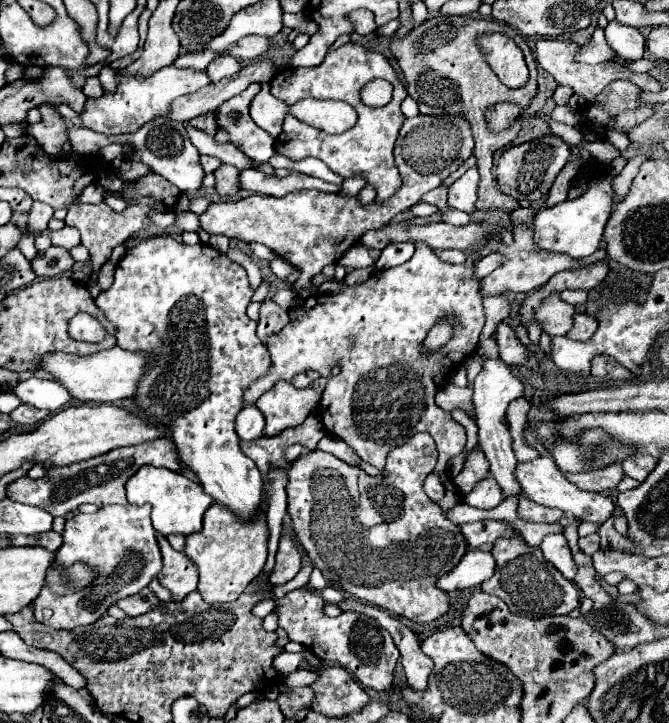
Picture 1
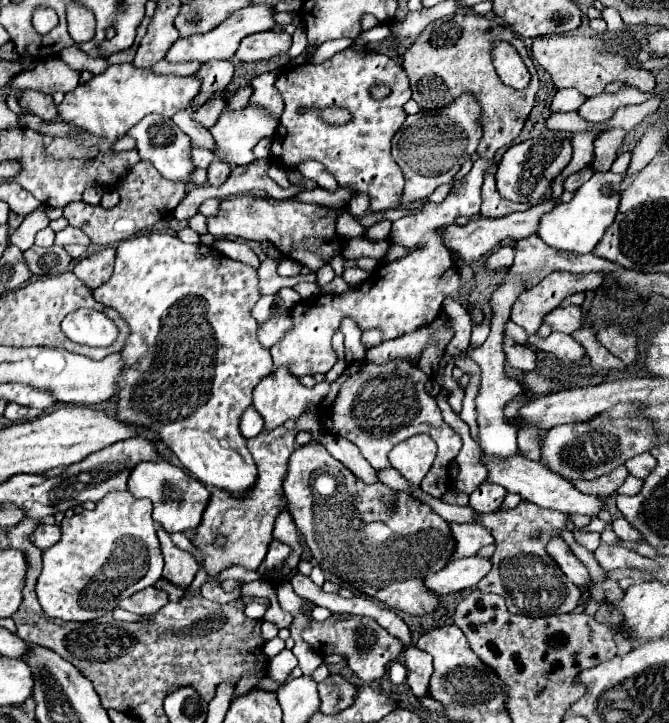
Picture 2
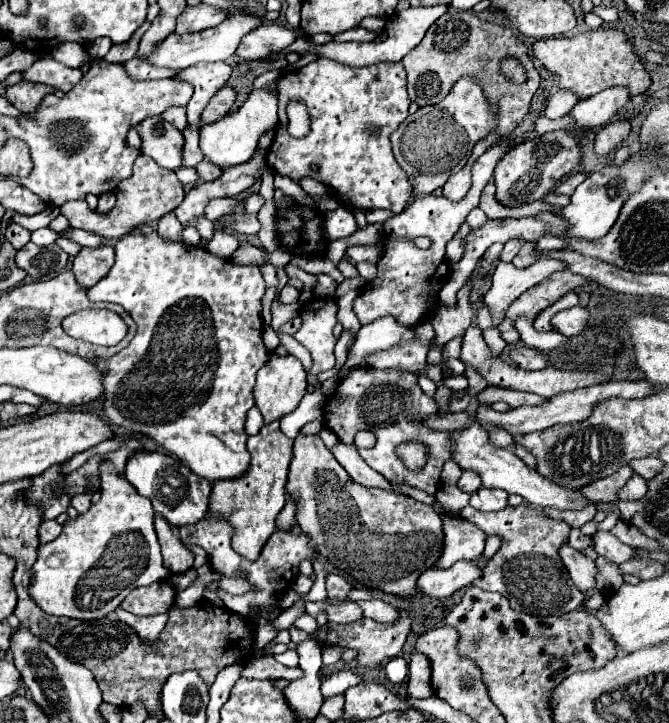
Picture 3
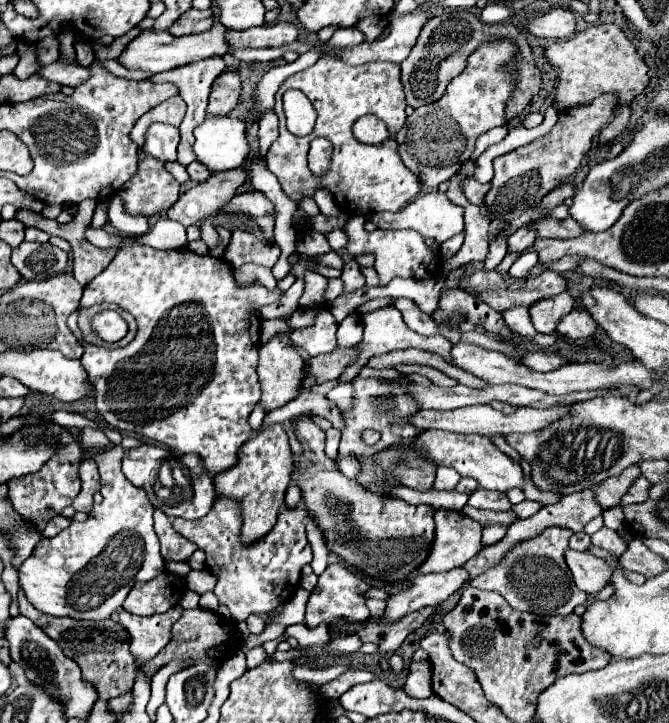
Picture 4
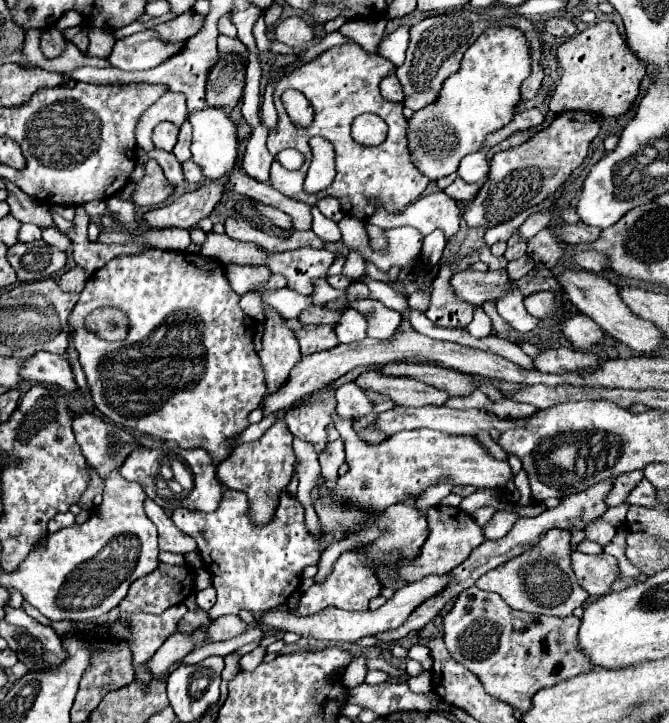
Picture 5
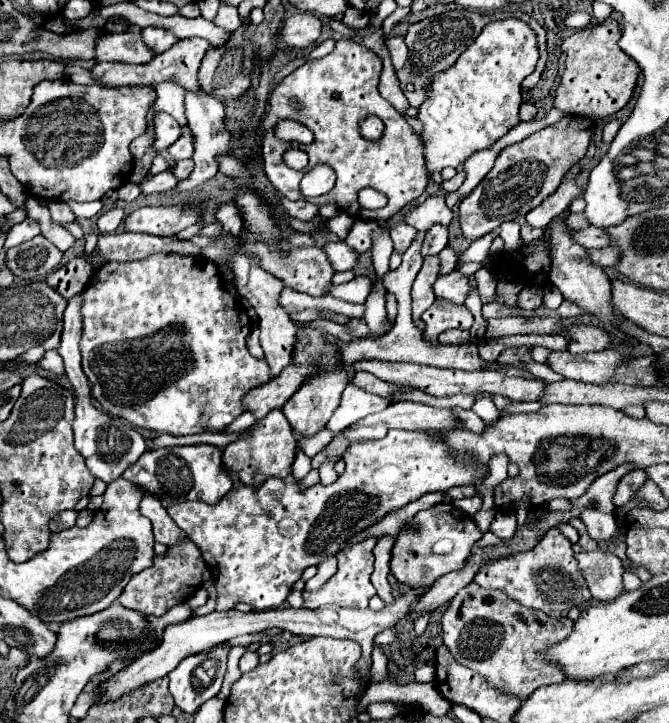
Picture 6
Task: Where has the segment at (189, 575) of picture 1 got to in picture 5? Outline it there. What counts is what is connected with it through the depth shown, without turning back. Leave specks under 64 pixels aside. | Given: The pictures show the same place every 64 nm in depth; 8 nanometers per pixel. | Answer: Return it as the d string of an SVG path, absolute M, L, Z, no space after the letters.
M150 498L146 500L146 514L148 518L156 524L158 528L158 536L160 536L160 550L166 550L166 552L174 552L174 554L188 554L188 552L194 552L196 550L196 542L182 534L174 522L166 516L166 512L156 504L152 502Z

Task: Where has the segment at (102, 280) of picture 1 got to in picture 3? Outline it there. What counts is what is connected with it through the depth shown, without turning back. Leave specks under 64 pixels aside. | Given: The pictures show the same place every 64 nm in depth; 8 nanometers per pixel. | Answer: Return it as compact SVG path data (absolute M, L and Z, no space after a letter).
M100 246L100 248L82 248L82 252L74 258L74 276L84 288L92 288L100 282L114 264L114 248Z

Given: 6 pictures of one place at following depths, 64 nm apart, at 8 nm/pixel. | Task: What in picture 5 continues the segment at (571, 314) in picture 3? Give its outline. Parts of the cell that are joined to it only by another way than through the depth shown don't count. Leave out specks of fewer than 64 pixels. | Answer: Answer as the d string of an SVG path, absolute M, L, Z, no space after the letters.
M572 314L570 318L566 318L562 322L562 334L576 346L576 348L586 348L590 350L592 346L596 346L604 332L598 324L594 324L594 320L590 316L584 314Z

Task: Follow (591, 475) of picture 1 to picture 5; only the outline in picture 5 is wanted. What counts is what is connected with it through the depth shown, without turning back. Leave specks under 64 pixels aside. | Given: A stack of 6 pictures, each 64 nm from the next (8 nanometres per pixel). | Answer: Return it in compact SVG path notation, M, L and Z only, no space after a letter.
M636 470L636 472L626 472L626 474L620 474L618 478L614 478L612 482L612 490L608 492L606 496L606 504L608 506L620 506L628 494L632 492L632 488L644 478L644 472L642 470Z

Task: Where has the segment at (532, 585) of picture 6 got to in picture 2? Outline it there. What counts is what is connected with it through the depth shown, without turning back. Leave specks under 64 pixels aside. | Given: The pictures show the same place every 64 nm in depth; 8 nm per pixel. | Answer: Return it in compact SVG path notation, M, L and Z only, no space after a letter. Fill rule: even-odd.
M522 500L514 510L508 512L492 512L478 516L476 522L490 528L496 538L492 570L478 582L478 588L484 592L500 594L506 600L506 606L512 614L542 618L572 612L580 604L582 592L564 576L564 572L560 572L558 564L546 554L548 540L560 534L560 530L564 530L566 518L568 516L564 516L562 512L538 508L528 500ZM534 532L542 532L542 536L534 540L532 538Z

